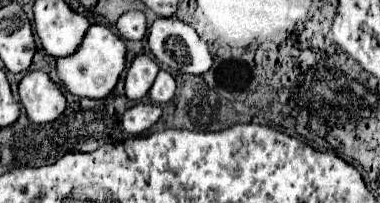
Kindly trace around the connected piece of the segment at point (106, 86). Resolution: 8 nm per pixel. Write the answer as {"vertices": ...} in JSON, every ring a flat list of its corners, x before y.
{"vertices":[[94,24,86,32,86,38,84,38,78,54,72,54,70,58,58,58,56,62,58,62,58,66,56,66,58,76,62,78,62,82,66,84,66,90,72,96,106,98,114,90,114,86,126,66,126,46,110,28,106,28,102,24]]}

